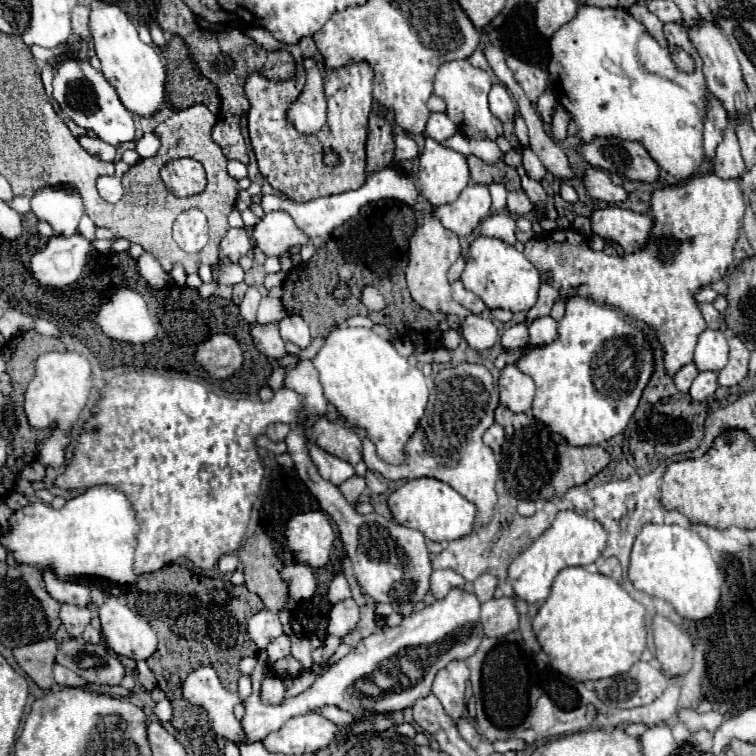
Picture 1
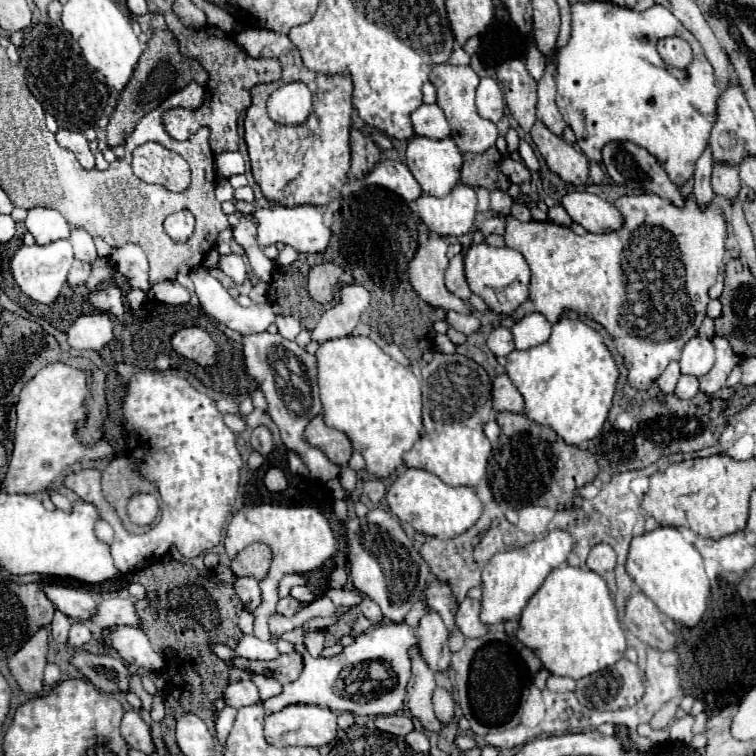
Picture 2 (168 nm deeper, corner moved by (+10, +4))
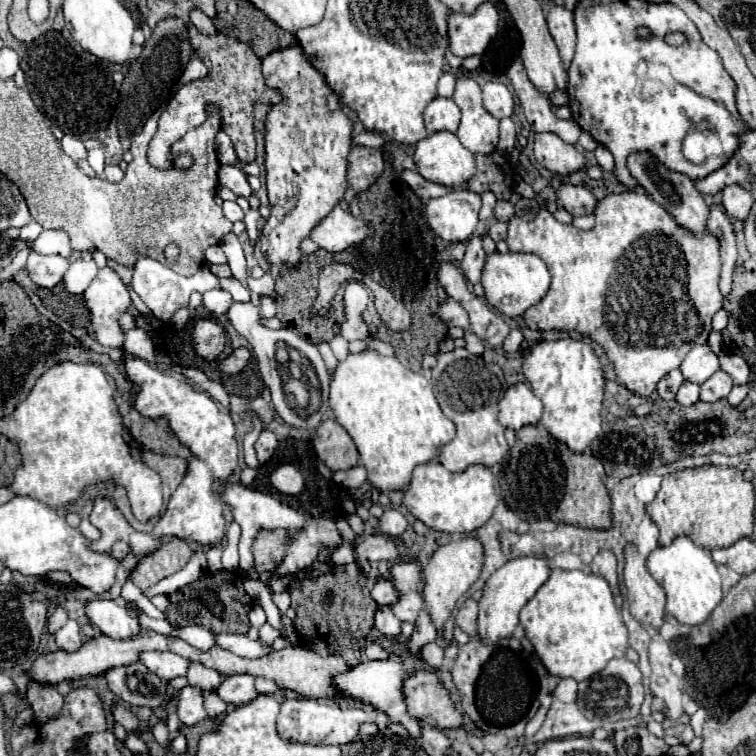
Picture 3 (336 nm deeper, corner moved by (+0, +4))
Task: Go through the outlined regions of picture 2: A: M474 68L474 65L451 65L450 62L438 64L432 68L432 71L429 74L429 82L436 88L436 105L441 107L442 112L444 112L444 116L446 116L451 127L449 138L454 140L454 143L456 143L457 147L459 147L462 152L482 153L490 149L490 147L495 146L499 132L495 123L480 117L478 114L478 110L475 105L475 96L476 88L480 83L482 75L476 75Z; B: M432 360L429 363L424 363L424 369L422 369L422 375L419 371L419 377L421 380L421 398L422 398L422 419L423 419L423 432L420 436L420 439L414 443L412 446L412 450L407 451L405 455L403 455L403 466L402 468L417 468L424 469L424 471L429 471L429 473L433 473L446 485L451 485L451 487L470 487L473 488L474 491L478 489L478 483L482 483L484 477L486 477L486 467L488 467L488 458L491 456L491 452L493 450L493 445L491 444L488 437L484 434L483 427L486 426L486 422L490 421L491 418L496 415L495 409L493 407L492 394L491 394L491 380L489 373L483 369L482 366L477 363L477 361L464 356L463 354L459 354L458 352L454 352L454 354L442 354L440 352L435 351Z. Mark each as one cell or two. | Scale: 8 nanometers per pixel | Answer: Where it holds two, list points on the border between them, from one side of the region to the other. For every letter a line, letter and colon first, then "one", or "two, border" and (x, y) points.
A: one
B: one

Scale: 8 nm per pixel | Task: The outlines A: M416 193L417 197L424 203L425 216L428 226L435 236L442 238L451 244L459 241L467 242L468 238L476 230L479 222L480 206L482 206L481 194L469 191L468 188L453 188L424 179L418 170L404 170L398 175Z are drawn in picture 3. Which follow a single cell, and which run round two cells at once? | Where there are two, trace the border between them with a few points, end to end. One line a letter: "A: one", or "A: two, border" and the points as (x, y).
A: two, border (453, 190), (443, 195), (429, 198), (424, 203)

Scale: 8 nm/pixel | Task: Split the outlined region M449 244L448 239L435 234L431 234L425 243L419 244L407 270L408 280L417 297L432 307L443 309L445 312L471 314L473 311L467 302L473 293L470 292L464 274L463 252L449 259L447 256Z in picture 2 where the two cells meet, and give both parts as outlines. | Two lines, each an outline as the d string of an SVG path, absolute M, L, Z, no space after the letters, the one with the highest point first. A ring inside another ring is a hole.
M431 234L410 261L408 280L412 290L421 301L443 311L456 311L460 314L473 313L470 305L452 295L445 285L445 271L449 265L448 239Z
M463 252L449 259L449 265L445 271L445 285L452 295L459 297L465 302L468 302L473 294L470 292L464 274Z

